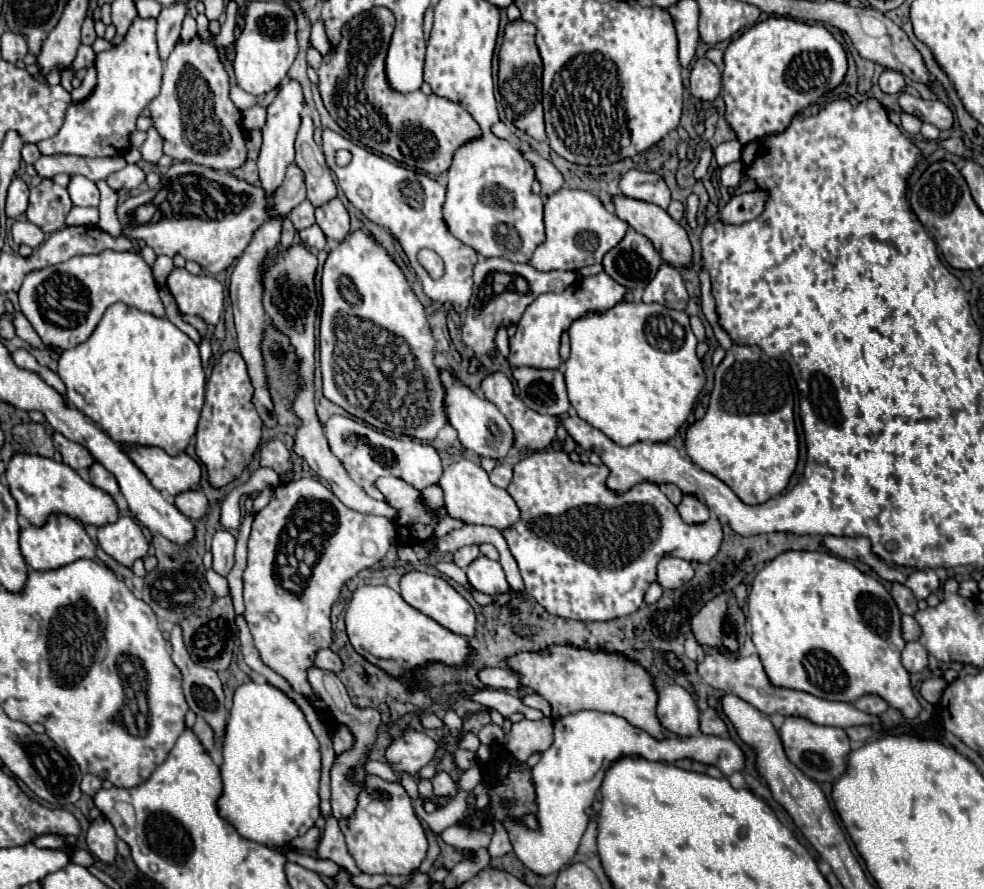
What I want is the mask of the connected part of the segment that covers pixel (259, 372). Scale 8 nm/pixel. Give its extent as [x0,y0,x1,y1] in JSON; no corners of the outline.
[231,219,281,427]

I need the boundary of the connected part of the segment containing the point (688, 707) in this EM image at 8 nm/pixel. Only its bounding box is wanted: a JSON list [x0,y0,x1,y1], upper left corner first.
[657,685,699,737]

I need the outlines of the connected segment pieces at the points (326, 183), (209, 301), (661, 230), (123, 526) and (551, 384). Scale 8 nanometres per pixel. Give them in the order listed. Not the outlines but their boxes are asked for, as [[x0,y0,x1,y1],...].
[[297,111,337,207],[167,269,223,327],[613,195,691,267],[99,517,149,567],[511,367,569,417]]

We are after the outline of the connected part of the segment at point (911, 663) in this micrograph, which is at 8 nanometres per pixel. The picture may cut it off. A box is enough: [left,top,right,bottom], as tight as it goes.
[903,641,927,673]

